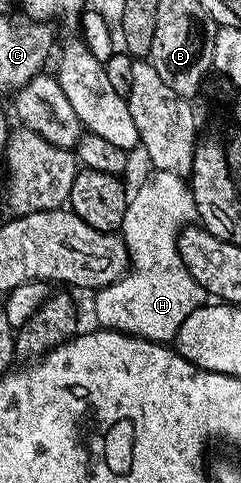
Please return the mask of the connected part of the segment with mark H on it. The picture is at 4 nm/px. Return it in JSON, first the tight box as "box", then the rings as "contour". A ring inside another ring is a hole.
{"box":[95,169,208,344],"contour":[[[154,169],[150,173],[138,189],[133,190],[120,230],[121,239],[127,246],[130,268],[124,277],[95,292],[96,319],[105,330],[121,331],[152,343],[167,344],[175,340],[186,317],[207,302],[208,294],[190,276],[179,249],[180,232],[197,220],[191,184],[183,176],[165,170]]]}

